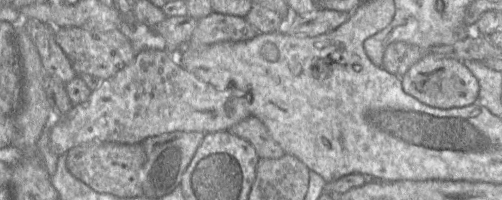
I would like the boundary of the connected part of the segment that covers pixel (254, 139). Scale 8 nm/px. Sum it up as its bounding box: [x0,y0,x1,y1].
[228,116,286,159]

